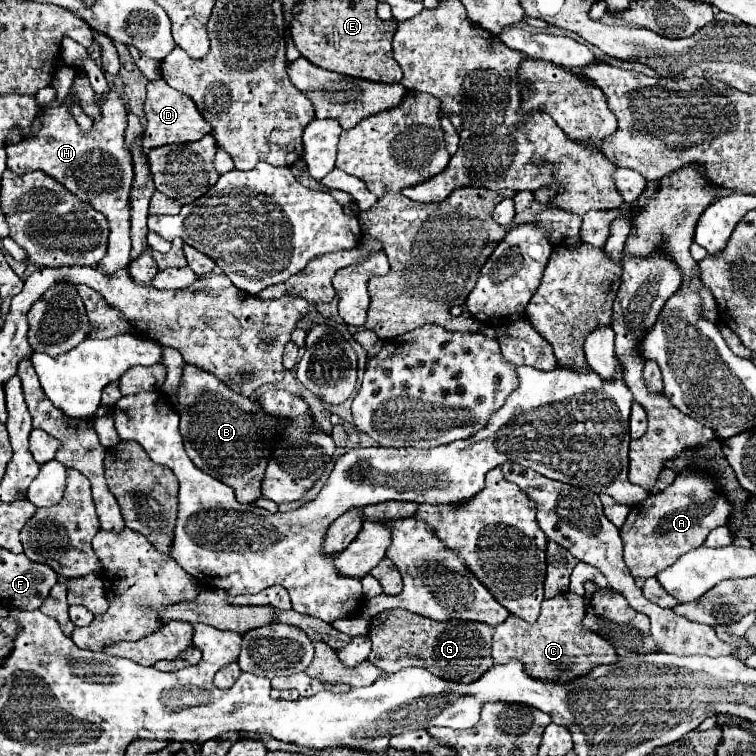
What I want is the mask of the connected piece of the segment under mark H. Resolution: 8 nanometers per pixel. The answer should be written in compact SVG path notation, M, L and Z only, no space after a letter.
M112 90L104 98L96 98L102 108L102 118L94 122L90 132L82 132L68 112L68 104L52 102L44 108L42 130L34 138L24 138L18 144L6 148L8 168L16 174L42 170L64 184L82 202L100 210L110 222L108 252L98 264L106 274L112 274L130 262L130 188L134 180L132 156L124 146L126 130L126 106L122 98Z

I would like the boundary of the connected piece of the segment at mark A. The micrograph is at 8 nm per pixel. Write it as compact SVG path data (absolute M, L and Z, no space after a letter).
M684 470L682 474L676 476L676 480L666 490L662 490L658 494L650 494L650 498L646 502L640 502L630 508L630 514L620 528L620 538L624 542L624 562L630 570L630 574L634 578L656 576L660 570L674 564L682 554L702 546L702 542L706 540L706 536L712 528L726 524L730 510L732 510L732 506L728 504L726 498L722 498L722 492L716 488L716 482L710 476L698 474L692 470Z

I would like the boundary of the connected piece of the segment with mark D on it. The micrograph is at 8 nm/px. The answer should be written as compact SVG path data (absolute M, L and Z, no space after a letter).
M162 78L148 82L146 90L148 90L148 94L146 94L144 112L146 112L146 118L148 118L148 124L146 124L146 132L144 132L144 138L142 138L144 150L164 146L164 144L194 142L194 140L200 140L204 134L208 134L212 130L212 126L208 126L208 122L204 122L204 118L198 114L194 102L188 96L170 88Z

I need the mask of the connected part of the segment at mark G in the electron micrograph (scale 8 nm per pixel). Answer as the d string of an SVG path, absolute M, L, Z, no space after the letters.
M400 608L384 610L374 616L368 632L372 640L372 652L368 660L382 672L398 672L406 666L422 666L446 680L472 682L494 664L490 656L492 632L494 632L492 626L480 622L464 620L436 622Z

